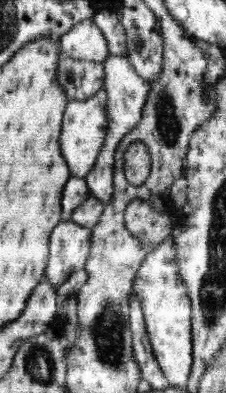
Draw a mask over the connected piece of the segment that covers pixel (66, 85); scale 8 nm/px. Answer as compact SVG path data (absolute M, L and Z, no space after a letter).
M61 52L58 55L55 79L68 101L85 101L104 87L102 63L80 60Z

